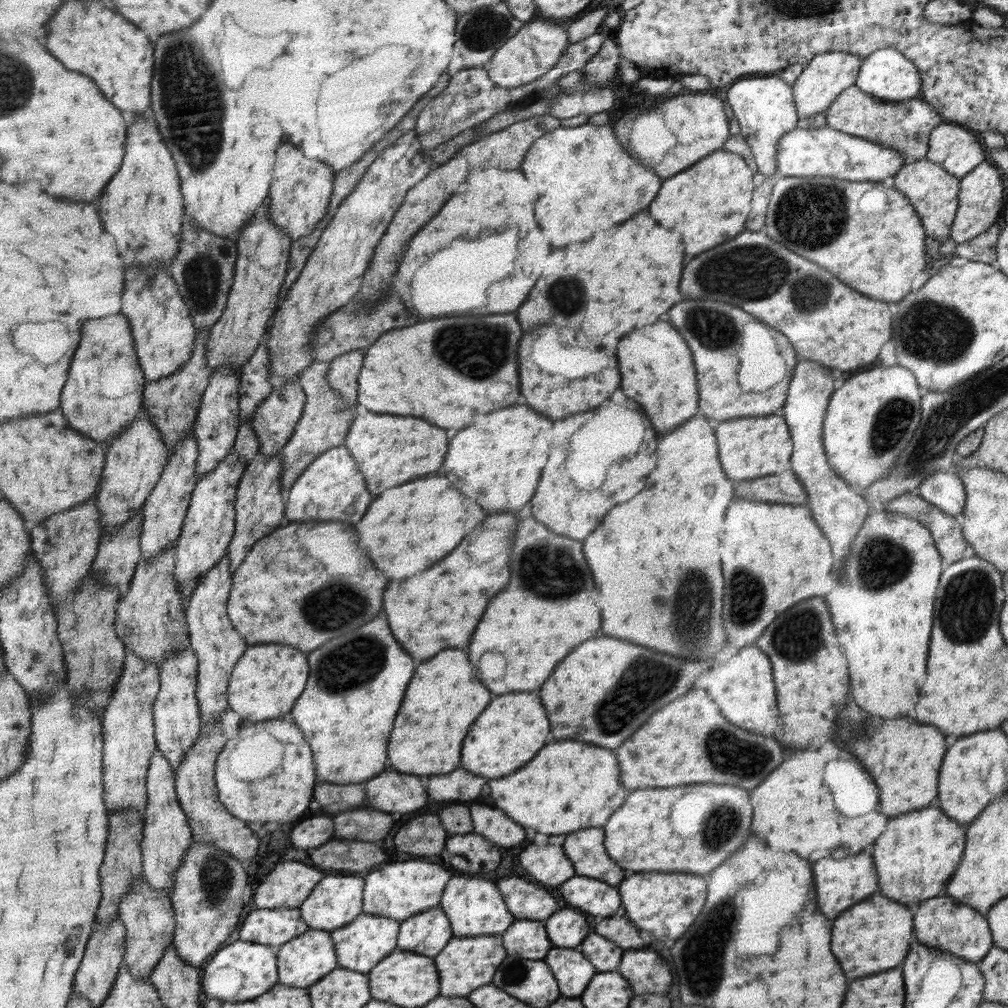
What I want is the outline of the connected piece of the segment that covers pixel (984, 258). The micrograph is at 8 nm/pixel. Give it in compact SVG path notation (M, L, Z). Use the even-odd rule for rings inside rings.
M991 224L985 232L977 234L975 238L956 245L955 262L971 261L985 264L995 261L995 246L1000 231L1000 224Z

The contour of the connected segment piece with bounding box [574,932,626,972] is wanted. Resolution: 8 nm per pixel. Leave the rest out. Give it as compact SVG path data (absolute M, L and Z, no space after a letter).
M591 932L584 943L574 950L584 953L600 972L617 971L626 951L616 941L609 940L597 932Z

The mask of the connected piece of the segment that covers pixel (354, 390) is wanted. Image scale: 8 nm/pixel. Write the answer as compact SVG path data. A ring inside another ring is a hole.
M369 348L345 353L330 363L329 381L341 393L341 397L351 405L355 405L355 401L358 401L359 376L365 362L367 349Z

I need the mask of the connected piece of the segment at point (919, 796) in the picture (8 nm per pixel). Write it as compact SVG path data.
M867 718L863 728L859 728L857 736L849 738L849 750L855 754L865 770L871 774L879 788L879 806L881 814L897 816L903 812L925 808L935 796L937 796L937 772L945 754L945 736L933 728L933 726L921 726L913 718L895 718L895 720L883 720L883 718Z

